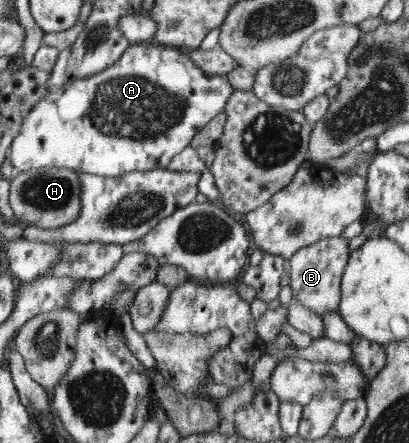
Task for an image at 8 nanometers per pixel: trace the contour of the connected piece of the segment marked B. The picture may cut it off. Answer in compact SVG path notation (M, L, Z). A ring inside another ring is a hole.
M343 236L327 238L309 247L304 247L289 259L288 265L291 267L290 285L294 296L304 306L320 315L338 311L340 279L343 277L342 273L345 273L346 261L349 261L346 245L348 245L348 240Z

